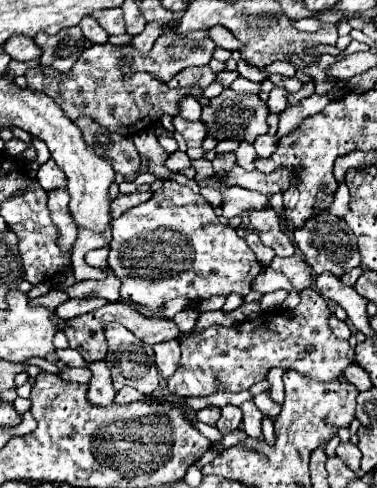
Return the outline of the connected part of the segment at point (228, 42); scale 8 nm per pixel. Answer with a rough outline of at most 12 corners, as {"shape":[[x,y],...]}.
{"shape":[[213,26],[209,38],[227,50],[242,44],[223,26]]}

